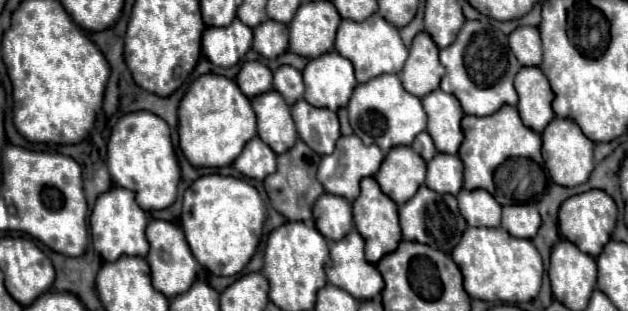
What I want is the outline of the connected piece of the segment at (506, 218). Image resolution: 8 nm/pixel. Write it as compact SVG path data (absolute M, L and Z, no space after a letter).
M534 203L502 207L502 227L520 239L532 239L540 227L540 215Z

